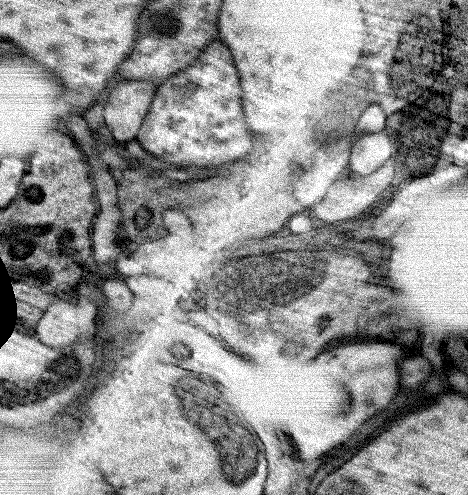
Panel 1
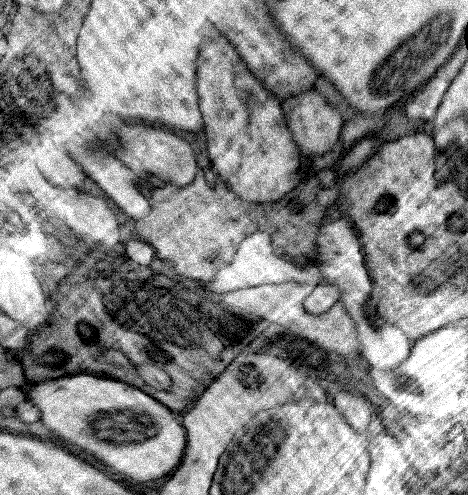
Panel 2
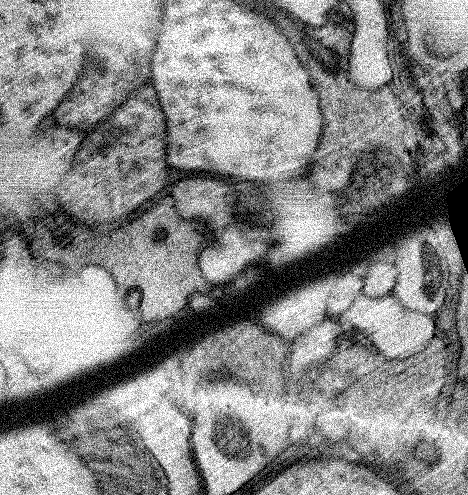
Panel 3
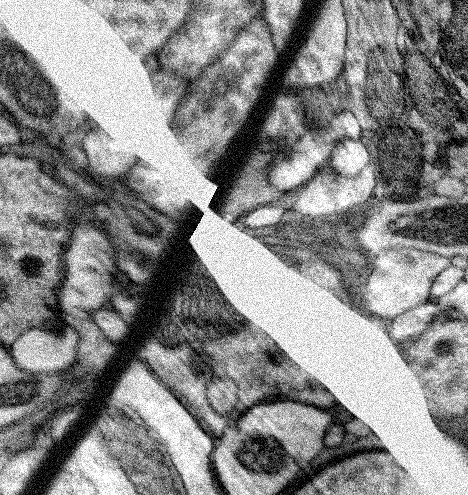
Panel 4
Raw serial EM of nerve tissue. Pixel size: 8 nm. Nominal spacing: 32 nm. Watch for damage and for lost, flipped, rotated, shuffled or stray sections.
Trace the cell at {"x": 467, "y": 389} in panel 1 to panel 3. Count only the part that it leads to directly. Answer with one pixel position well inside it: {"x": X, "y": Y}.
{"x": 333, "y": 427}

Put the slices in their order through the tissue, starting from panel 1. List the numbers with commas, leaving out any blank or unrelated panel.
1, 3, 4, 2

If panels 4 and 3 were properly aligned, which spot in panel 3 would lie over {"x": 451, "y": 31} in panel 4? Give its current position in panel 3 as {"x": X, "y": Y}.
{"x": 467, "y": 128}

